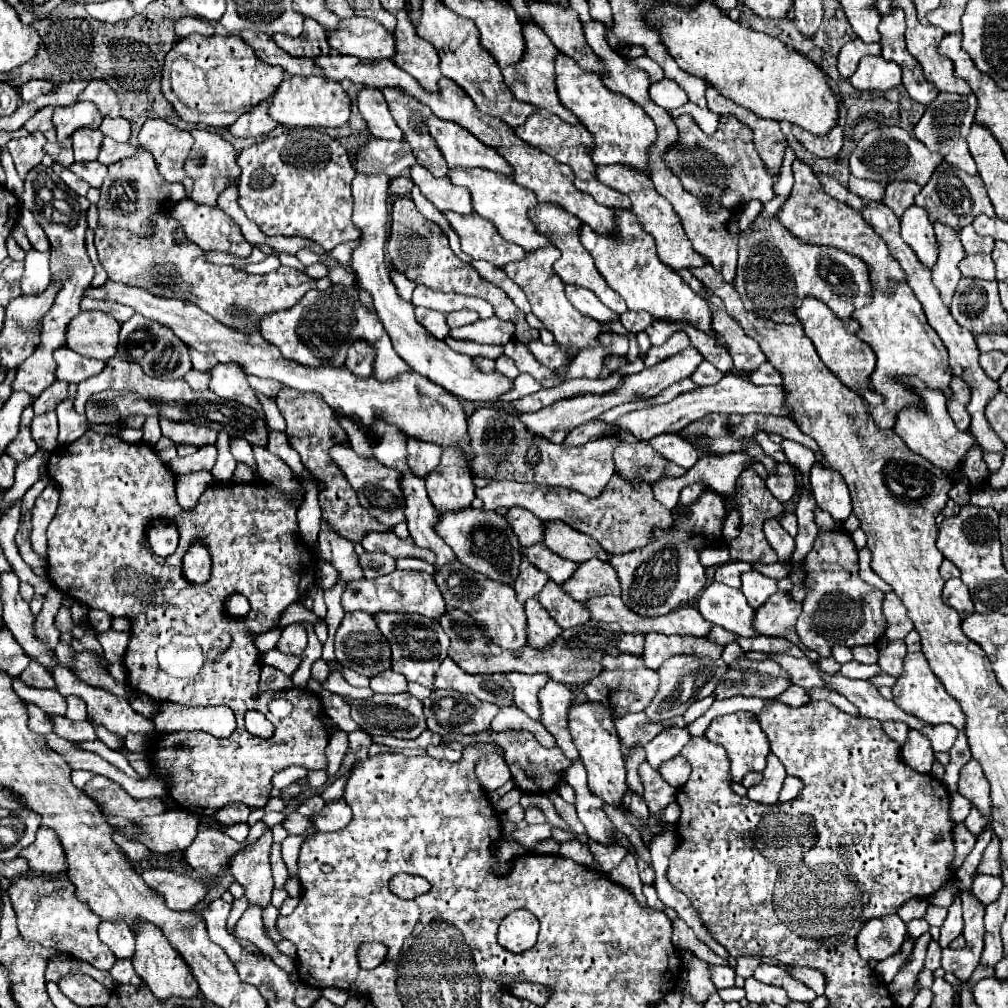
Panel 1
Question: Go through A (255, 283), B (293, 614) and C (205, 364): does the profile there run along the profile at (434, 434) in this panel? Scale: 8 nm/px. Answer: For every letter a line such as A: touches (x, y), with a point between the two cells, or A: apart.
A: touches (185, 301)
B: apart
C: touches (205, 353)

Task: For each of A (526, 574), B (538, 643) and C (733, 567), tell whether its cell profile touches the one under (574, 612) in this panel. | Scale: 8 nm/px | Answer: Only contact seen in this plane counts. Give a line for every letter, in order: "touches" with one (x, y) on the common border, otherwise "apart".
A: touches (542, 588)
B: touches (549, 614)
C: apart

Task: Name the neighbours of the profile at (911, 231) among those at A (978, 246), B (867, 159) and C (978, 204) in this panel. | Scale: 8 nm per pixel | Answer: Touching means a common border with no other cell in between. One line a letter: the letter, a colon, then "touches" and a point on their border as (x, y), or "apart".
A: apart
B: apart
C: touches (926, 213)

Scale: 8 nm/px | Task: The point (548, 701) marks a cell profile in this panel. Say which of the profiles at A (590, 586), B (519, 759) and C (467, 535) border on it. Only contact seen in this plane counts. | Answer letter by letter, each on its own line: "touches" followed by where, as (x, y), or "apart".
A: apart
B: touches (563, 754)
C: apart

